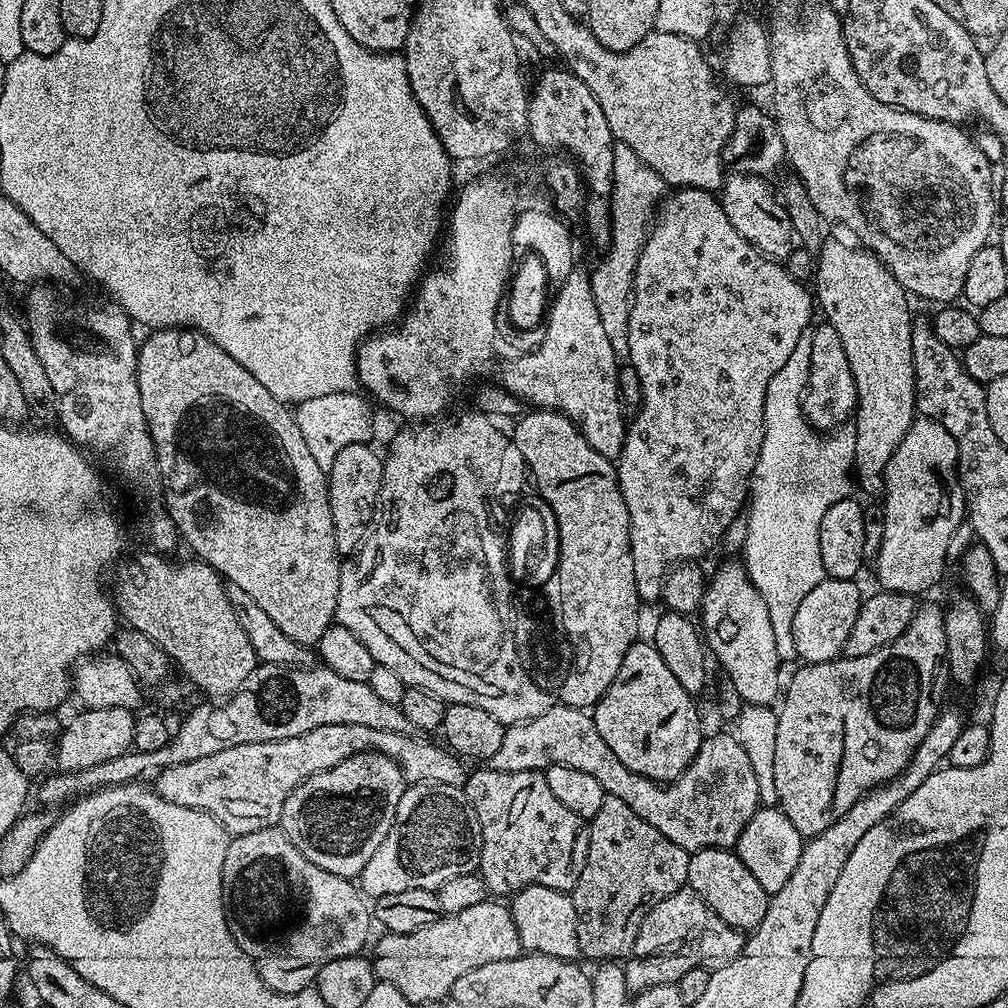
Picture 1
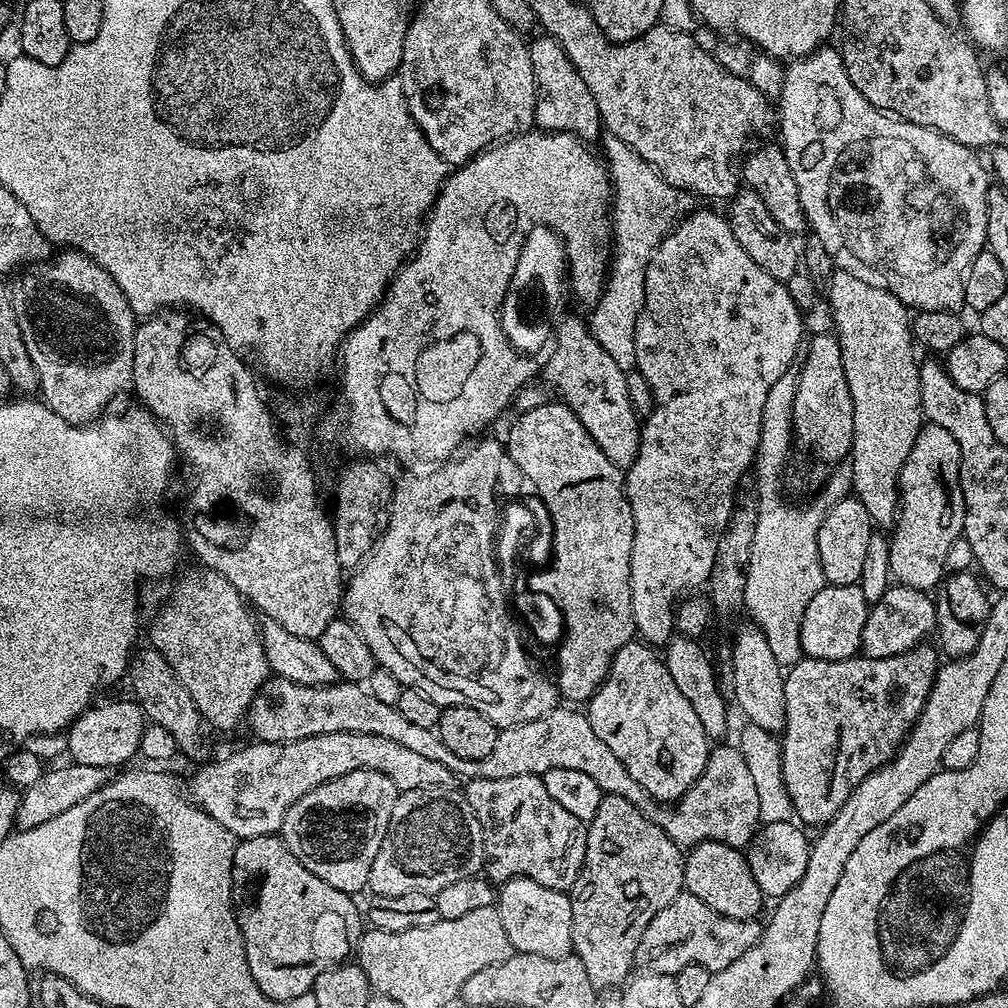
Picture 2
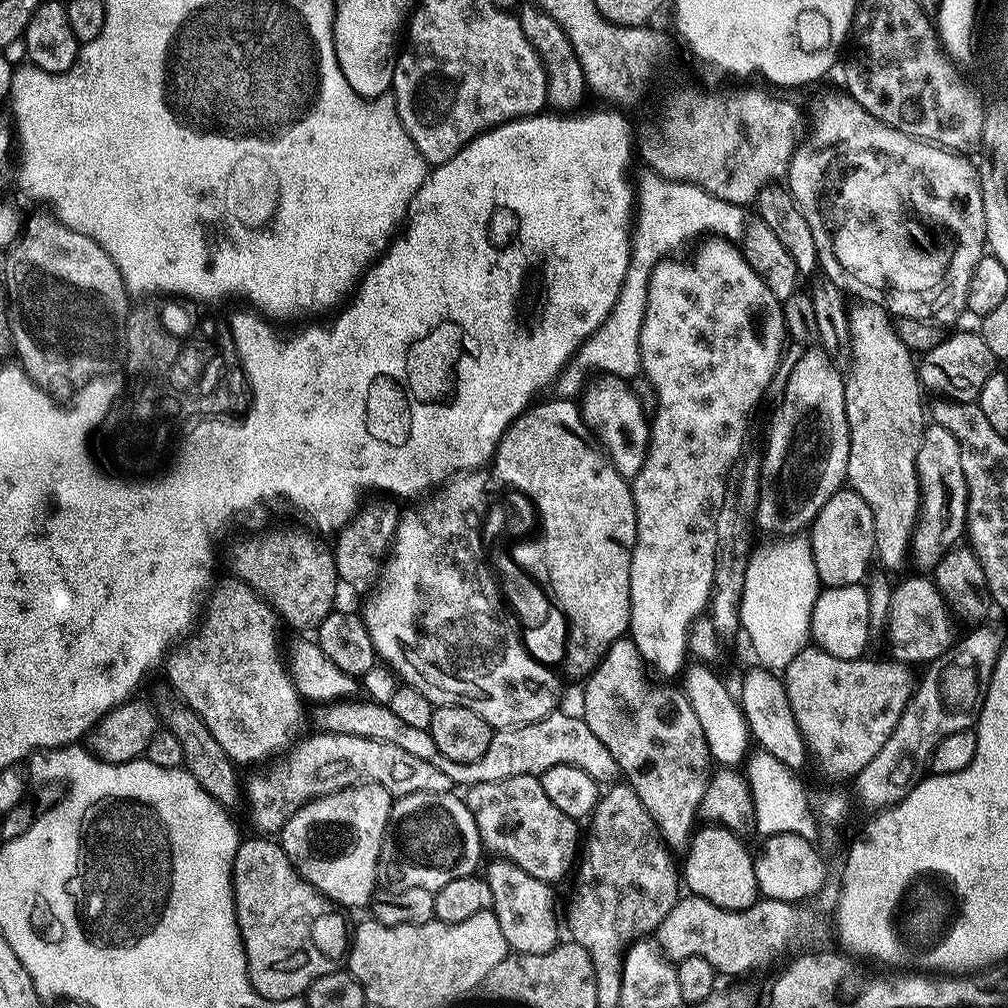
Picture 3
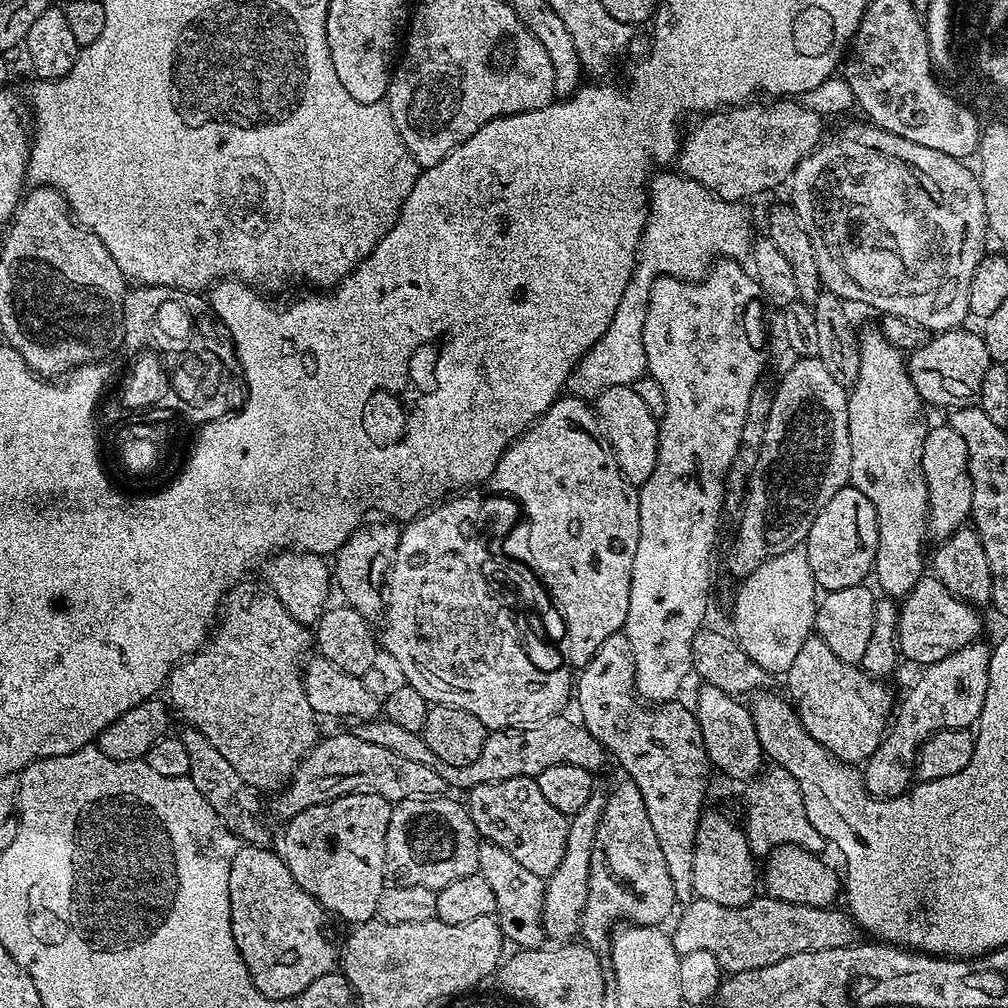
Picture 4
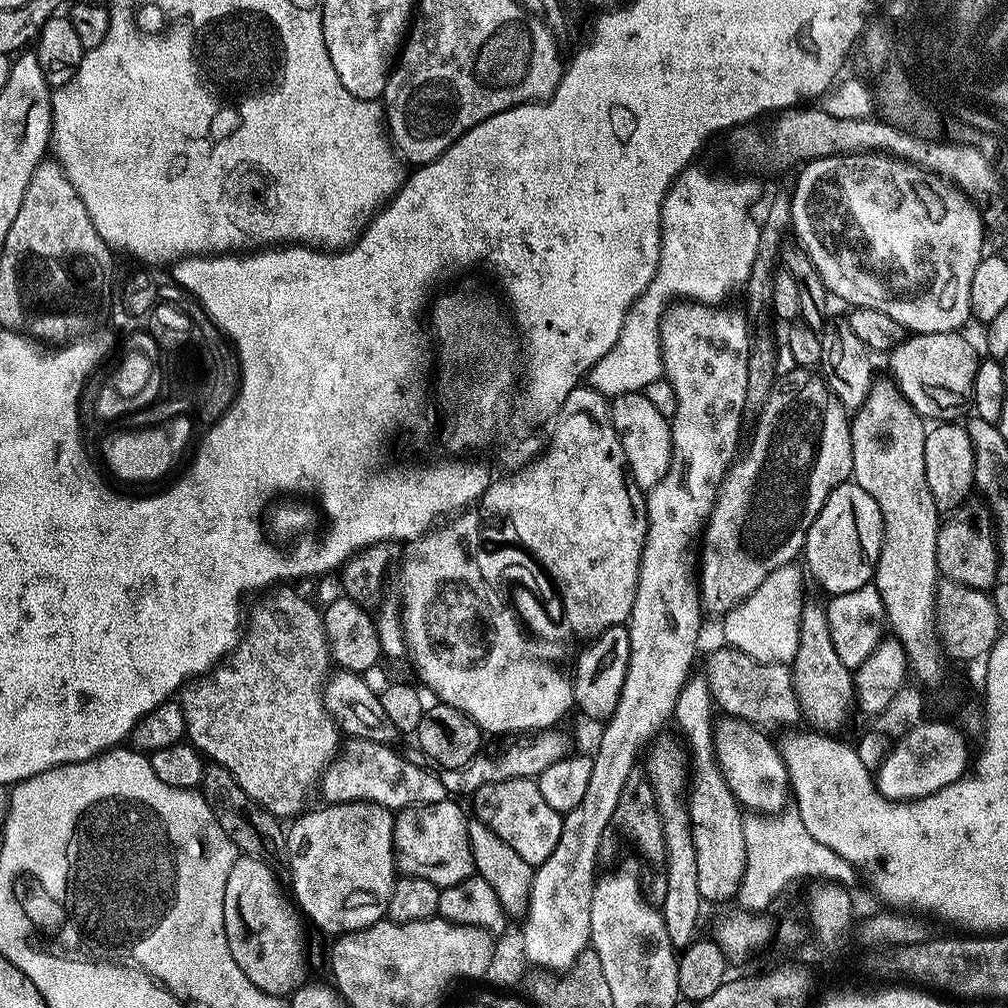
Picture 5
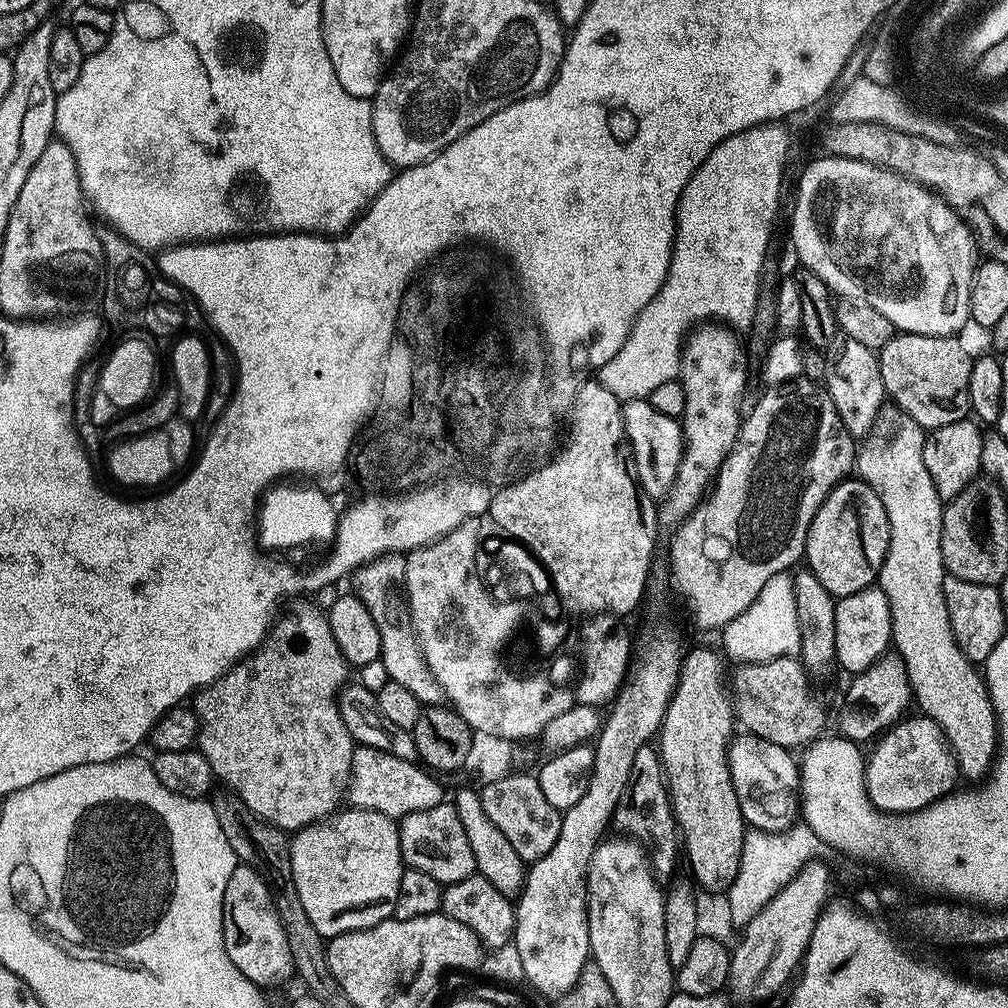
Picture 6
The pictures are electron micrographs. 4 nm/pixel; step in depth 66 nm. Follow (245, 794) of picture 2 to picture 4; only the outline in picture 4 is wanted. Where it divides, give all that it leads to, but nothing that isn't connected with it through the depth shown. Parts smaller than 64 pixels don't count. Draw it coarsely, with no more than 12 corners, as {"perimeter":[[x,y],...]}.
{"perimeter":[[355,734],[328,736],[276,800],[291,818],[351,792],[438,796],[442,774]]}

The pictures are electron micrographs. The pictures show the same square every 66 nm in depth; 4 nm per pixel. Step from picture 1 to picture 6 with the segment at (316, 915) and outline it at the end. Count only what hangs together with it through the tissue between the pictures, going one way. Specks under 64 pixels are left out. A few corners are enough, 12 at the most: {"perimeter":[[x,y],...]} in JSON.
{"perimeter":[[237,866],[226,882],[230,962],[268,990],[293,975],[269,881]]}

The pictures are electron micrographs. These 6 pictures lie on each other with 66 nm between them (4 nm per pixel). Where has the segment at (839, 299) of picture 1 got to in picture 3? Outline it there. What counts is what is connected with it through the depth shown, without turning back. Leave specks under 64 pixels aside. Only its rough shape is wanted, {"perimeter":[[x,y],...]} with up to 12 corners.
{"perimeter":[[852,304],[851,491],[885,569],[920,514],[926,400],[887,308]]}

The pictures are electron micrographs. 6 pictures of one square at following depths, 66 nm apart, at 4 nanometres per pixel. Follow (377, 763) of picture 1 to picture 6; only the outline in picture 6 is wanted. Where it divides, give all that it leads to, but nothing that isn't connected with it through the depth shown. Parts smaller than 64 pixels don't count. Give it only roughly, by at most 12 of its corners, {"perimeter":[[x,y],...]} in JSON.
{"perimeter":[[355,806],[290,840],[296,893],[325,938],[389,919],[397,821]]}

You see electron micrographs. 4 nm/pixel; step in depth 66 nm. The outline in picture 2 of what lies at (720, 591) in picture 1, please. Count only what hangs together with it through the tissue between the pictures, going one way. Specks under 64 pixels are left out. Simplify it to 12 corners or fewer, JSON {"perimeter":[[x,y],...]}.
{"perimeter":[[744,628],[731,645],[734,704],[783,733],[785,673],[773,641]]}

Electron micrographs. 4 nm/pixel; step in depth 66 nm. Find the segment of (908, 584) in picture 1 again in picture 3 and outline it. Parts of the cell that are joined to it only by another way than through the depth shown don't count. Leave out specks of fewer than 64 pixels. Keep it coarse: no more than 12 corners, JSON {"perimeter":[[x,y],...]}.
{"perimeter":[[929,423],[910,560],[932,570],[965,535],[960,447]]}

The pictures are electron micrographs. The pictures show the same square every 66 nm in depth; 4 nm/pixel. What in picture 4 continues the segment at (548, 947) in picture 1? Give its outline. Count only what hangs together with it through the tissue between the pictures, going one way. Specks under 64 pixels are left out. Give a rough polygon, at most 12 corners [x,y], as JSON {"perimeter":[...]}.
{"perimeter":[[481,843],[490,882],[509,945],[545,943],[544,886],[506,850]]}

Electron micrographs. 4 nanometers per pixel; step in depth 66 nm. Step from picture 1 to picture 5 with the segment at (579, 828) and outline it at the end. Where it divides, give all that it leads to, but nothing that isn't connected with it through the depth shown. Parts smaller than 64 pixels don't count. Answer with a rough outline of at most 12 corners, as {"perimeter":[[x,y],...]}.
{"perimeter":[[529,778],[482,786],[475,819],[539,866],[564,816]]}

